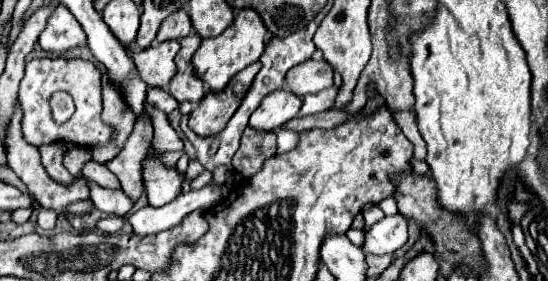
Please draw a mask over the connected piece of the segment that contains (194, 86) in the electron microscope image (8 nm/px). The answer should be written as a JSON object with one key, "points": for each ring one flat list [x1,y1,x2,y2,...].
{"points":[[191,32,191,36,181,40,181,50,175,56,177,64,177,74,171,78,167,84,167,92,181,104,181,102,199,102,205,96,205,86,199,78,195,78,193,68,191,68,191,56,199,48,201,38,199,34]]}

